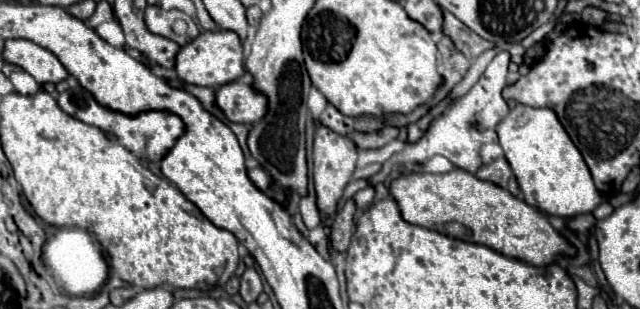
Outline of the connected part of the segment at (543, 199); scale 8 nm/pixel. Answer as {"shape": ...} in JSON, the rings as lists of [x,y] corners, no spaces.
{"shape":[[[517,104],[497,124],[499,144],[505,158],[519,182],[523,198],[529,206],[559,218],[573,218],[577,214],[593,212],[601,204],[603,196],[595,188],[589,168],[569,134],[561,126],[557,114],[551,108],[533,108]]]}

